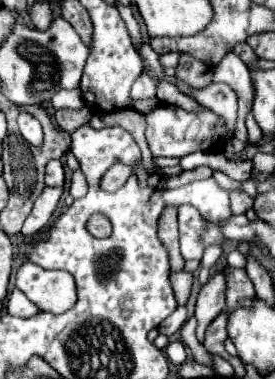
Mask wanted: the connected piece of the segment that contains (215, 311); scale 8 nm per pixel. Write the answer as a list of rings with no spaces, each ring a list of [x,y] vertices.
[[[215,274],[199,292],[197,296],[197,308],[195,316],[199,320],[197,324],[197,340],[204,341],[207,326],[225,310],[225,278],[223,274]]]

